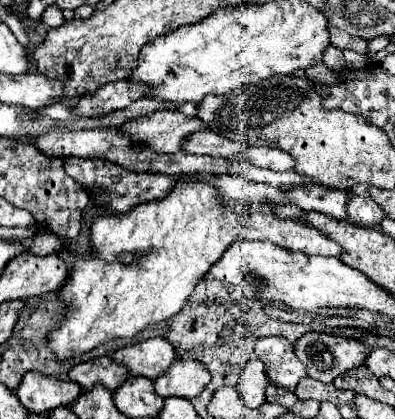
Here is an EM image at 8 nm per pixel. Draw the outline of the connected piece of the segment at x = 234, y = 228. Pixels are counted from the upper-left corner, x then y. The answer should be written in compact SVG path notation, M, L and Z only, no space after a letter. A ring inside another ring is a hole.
M180 179L164 199L152 203L140 203L132 211L124 215L96 215L90 227L90 257L92 259L76 259L74 271L68 283L60 289L60 303L64 305L64 315L58 327L48 333L48 347L56 355L58 361L68 361L70 357L78 357L82 353L92 351L98 345L104 345L110 339L132 339L142 333L148 325L160 323L176 315L196 283L204 279L210 267L222 257L222 253L236 239L266 239L288 251L306 251L308 255L340 255L340 247L328 237L320 235L314 227L308 227L298 221L278 219L270 206L256 203L250 205L250 213L230 211L222 205L220 191L212 187L212 183L196 183L196 179ZM116 255L142 255L136 263L116 263Z

